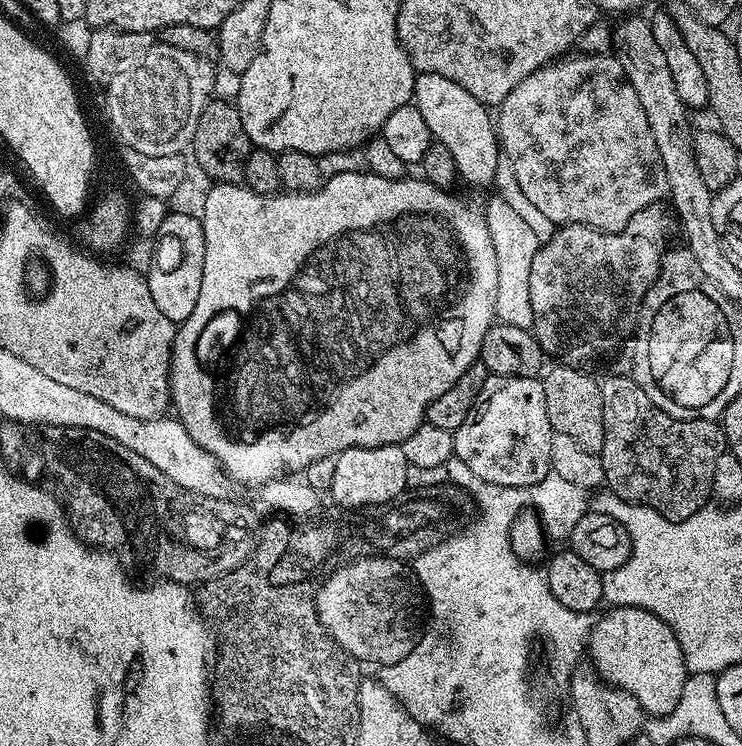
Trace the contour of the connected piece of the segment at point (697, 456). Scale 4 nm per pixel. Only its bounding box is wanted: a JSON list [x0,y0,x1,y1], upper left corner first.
[598,374,726,520]

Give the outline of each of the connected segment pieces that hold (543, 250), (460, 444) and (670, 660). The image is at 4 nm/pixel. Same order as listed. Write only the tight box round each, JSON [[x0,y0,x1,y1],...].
[[530,203,674,368],[452,375,552,488],[586,606,688,716]]

